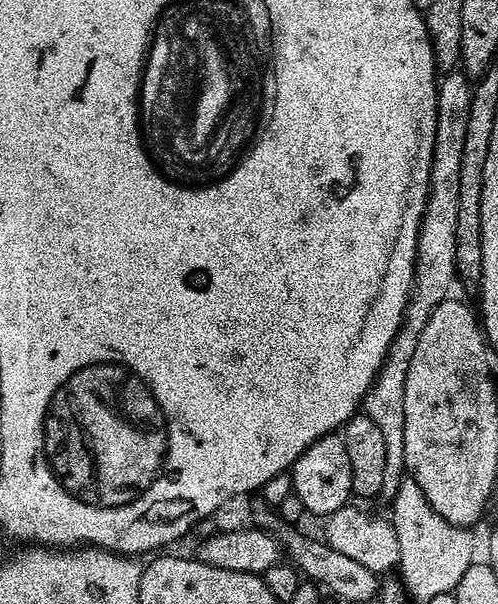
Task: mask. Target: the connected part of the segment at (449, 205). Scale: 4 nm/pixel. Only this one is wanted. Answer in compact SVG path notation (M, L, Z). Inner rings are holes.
M457 69L439 76L436 84L436 128L434 129L434 157L432 176L428 186L428 208L420 222L418 245L416 246L416 272L412 278L412 291L408 295L408 308L404 310L404 320L400 332L392 342L388 358L372 390L362 404L363 414L370 416L382 429L386 437L386 477L382 481L380 495L392 500L400 480L405 478L403 453L403 390L410 359L417 348L419 334L426 328L431 311L444 299L457 282L454 261L454 224L458 218L458 169L462 165L462 144L466 138L466 117L470 117L470 97L473 84L463 70Z

